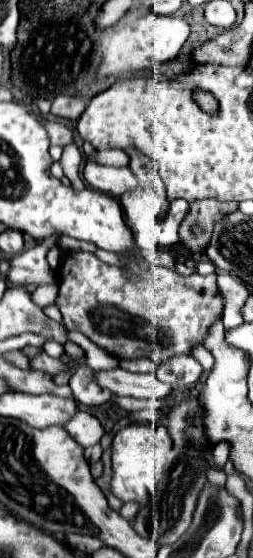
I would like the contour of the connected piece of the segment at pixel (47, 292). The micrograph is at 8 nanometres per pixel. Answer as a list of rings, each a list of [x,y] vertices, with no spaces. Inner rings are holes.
[[[58,284],[38,286],[38,288],[32,292],[32,298],[34,298],[34,302],[36,302],[40,308],[54,304],[56,298],[58,298]]]

